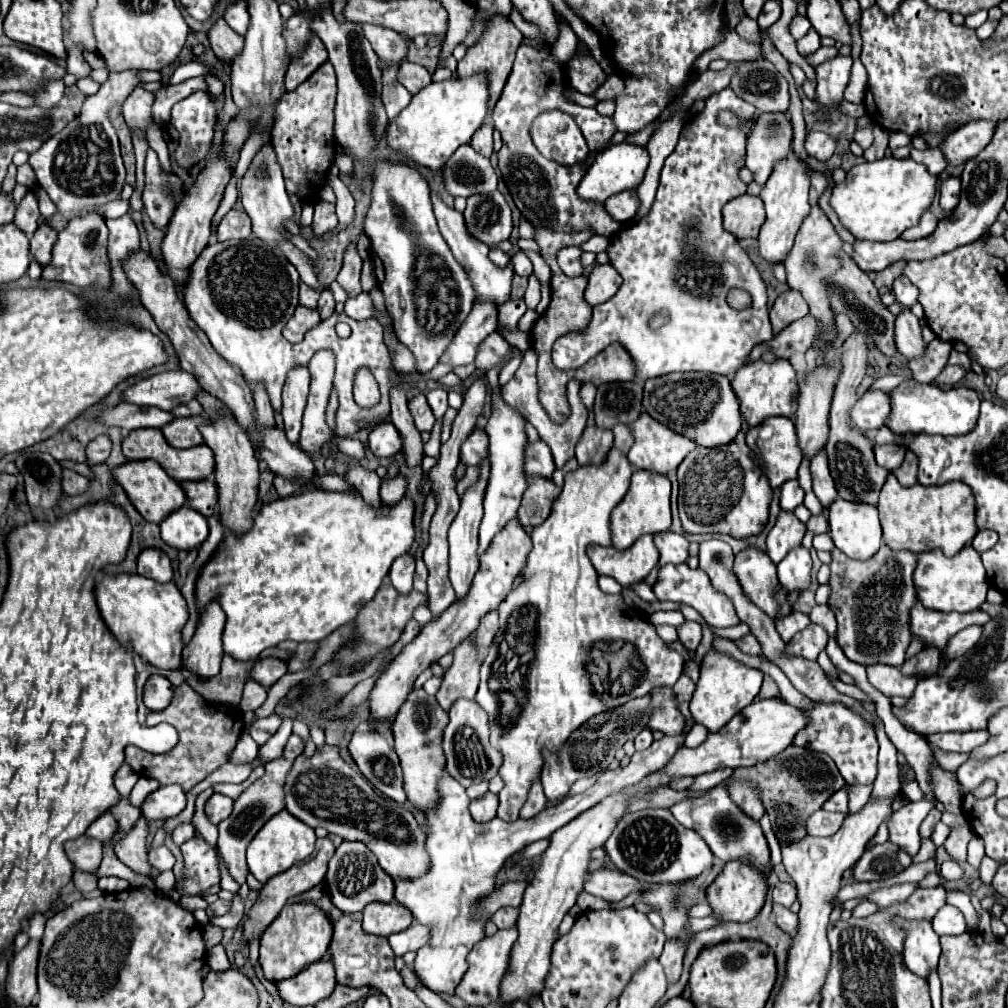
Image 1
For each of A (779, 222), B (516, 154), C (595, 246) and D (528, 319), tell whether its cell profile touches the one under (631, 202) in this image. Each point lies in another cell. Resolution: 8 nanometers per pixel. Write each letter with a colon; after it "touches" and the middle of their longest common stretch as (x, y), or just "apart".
A: apart
B: touches (611, 215)
C: apart
D: apart

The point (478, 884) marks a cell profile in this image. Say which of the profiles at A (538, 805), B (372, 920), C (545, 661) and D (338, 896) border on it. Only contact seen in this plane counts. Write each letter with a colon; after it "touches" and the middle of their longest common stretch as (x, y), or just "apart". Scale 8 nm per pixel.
A: touches (533, 815)
B: touches (406, 909)
C: touches (507, 821)
D: touches (394, 890)

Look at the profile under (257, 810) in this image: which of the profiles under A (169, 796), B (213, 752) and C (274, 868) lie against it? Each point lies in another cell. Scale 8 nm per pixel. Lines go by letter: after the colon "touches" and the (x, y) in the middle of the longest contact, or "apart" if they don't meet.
A: apart
B: apart
C: touches (254, 836)

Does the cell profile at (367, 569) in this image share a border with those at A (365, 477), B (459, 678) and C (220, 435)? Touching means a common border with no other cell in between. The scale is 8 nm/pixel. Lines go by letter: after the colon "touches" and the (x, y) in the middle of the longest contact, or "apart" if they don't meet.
A: touches (365, 501)
B: apart
C: touches (245, 531)

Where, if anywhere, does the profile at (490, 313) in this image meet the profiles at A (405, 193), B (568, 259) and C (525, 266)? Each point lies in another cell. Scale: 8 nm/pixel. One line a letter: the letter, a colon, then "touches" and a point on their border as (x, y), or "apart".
A: touches (456, 332)
B: apart
C: apart

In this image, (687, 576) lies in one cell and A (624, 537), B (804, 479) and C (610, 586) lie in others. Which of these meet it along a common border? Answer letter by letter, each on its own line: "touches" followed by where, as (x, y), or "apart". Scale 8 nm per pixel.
A: apart
B: apart
C: apart

